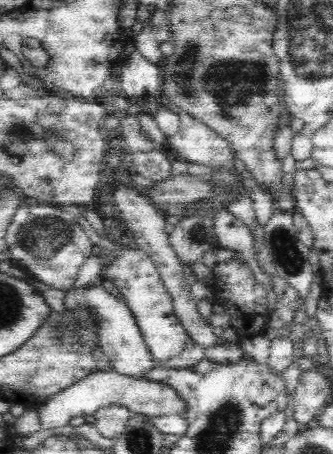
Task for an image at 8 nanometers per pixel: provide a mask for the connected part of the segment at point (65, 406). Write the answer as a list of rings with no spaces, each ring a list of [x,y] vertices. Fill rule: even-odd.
[[[97,371],[91,373],[89,377],[81,379],[79,383],[73,383],[71,387],[55,393],[51,399],[47,399],[41,405],[33,405],[33,409],[37,409],[39,419],[41,419],[41,431],[45,429],[59,429],[69,425],[71,419],[83,419],[85,421],[89,417],[93,417],[99,409],[109,407],[109,405],[121,405],[127,407],[131,411],[131,415],[147,415],[147,417],[163,417],[163,415],[187,415],[187,405],[185,401],[177,395],[177,391],[169,385],[157,383],[157,381],[149,381],[149,379],[133,379],[133,377],[125,377],[119,373],[111,373],[111,371]]]

